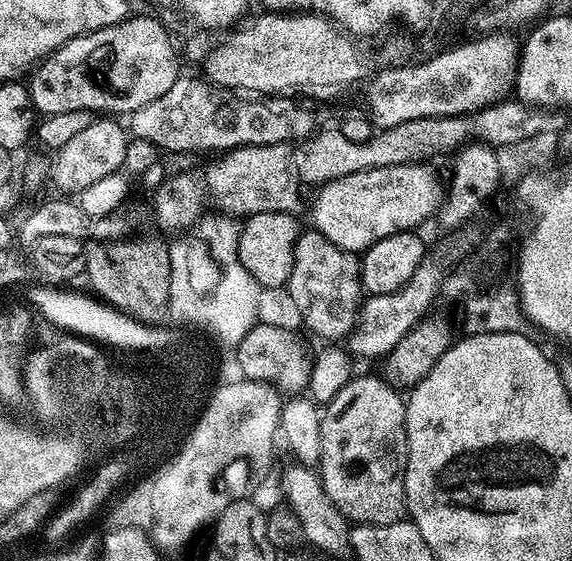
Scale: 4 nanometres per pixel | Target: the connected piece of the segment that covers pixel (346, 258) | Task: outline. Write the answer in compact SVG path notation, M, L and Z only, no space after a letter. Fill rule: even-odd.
M316 230L302 231L297 237L295 246L295 258L291 266L291 278L287 285L287 291L291 299L295 300L301 315L301 324L317 336L322 336L322 341L337 342L340 338L348 337L354 324L357 323L357 314L363 303L363 289L361 287L361 262L354 253L343 250L331 242L323 234Z

